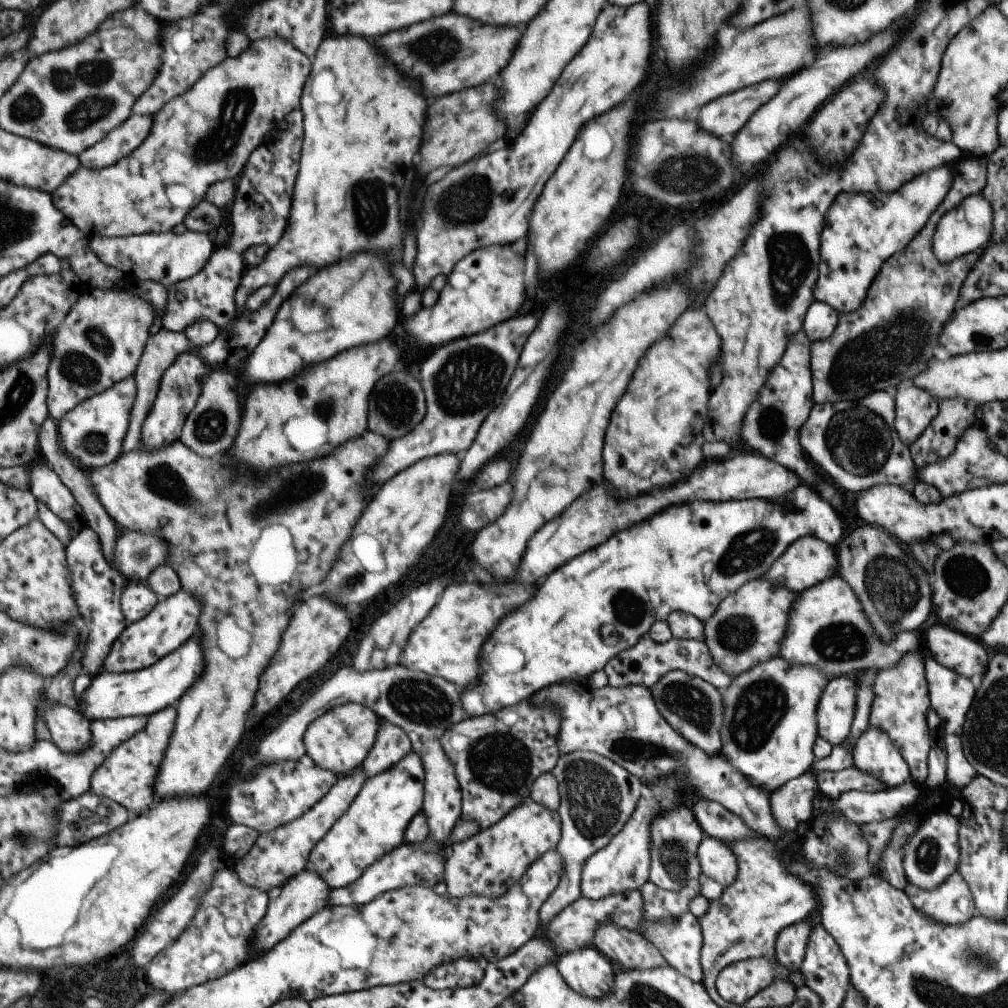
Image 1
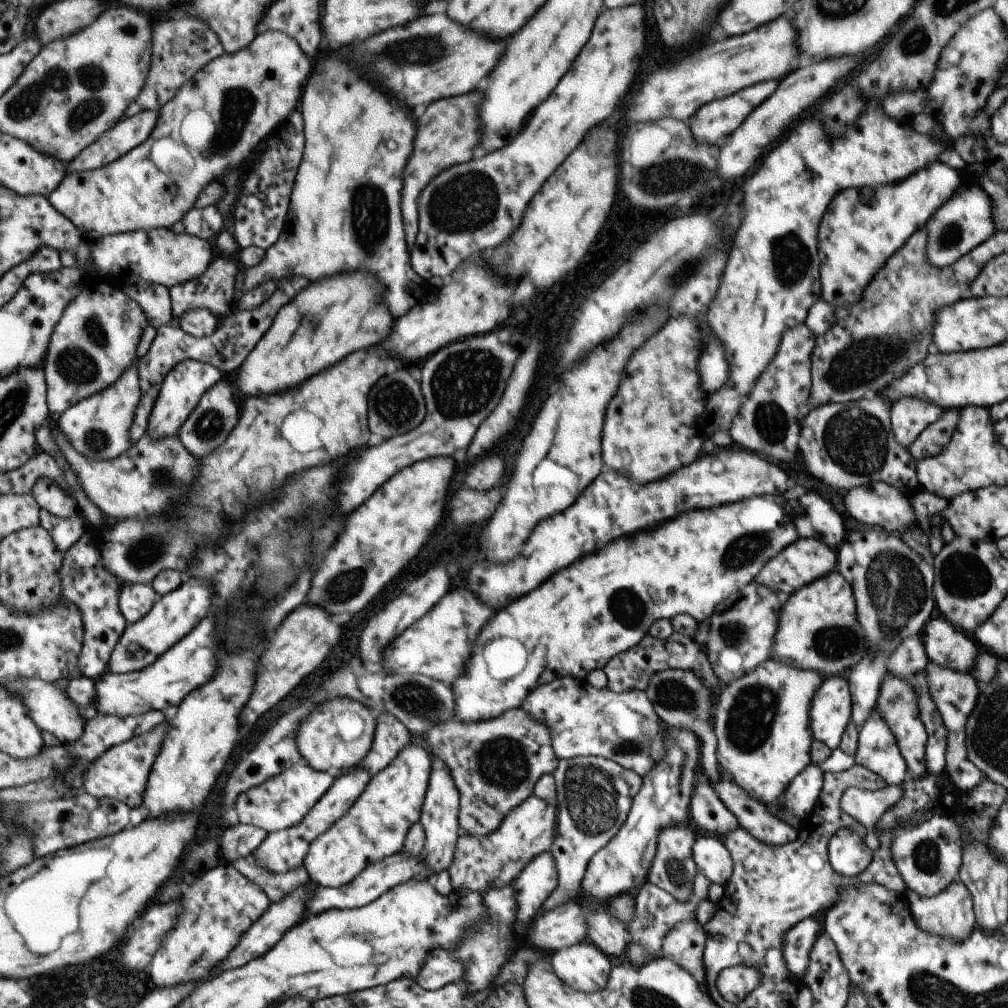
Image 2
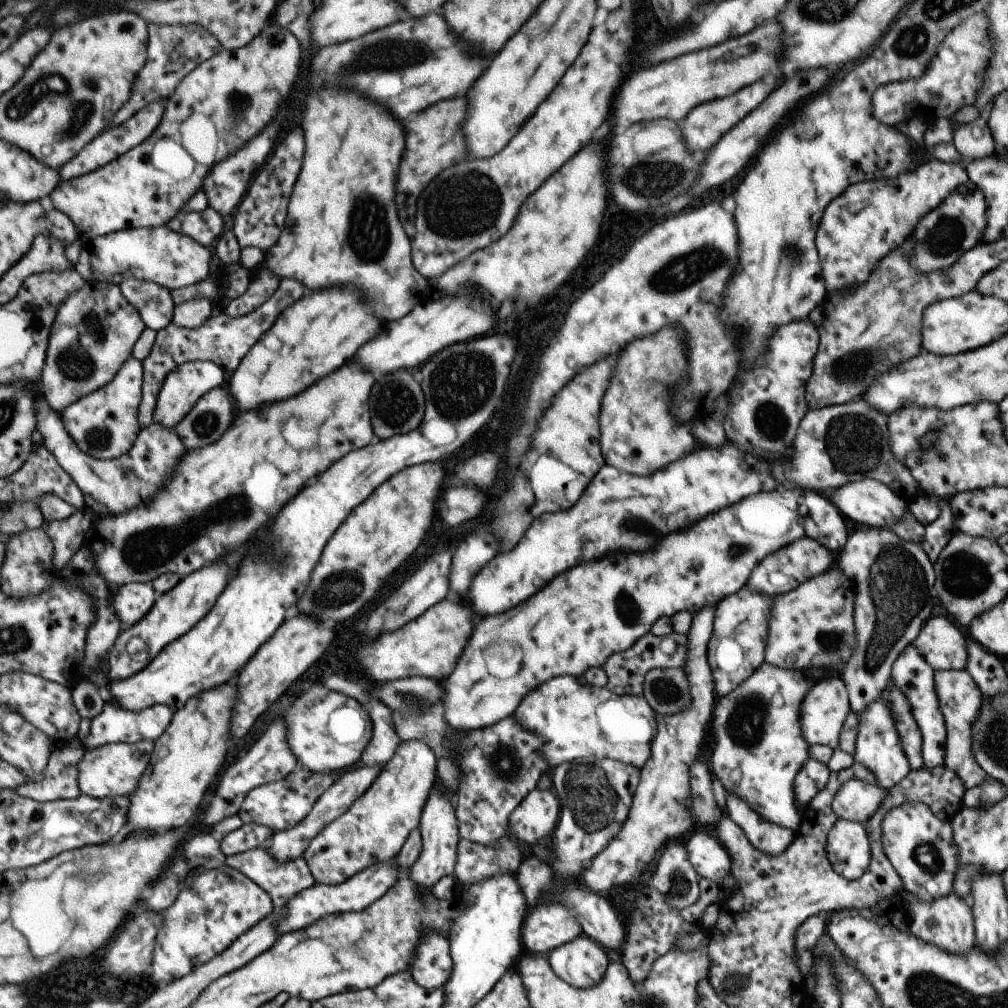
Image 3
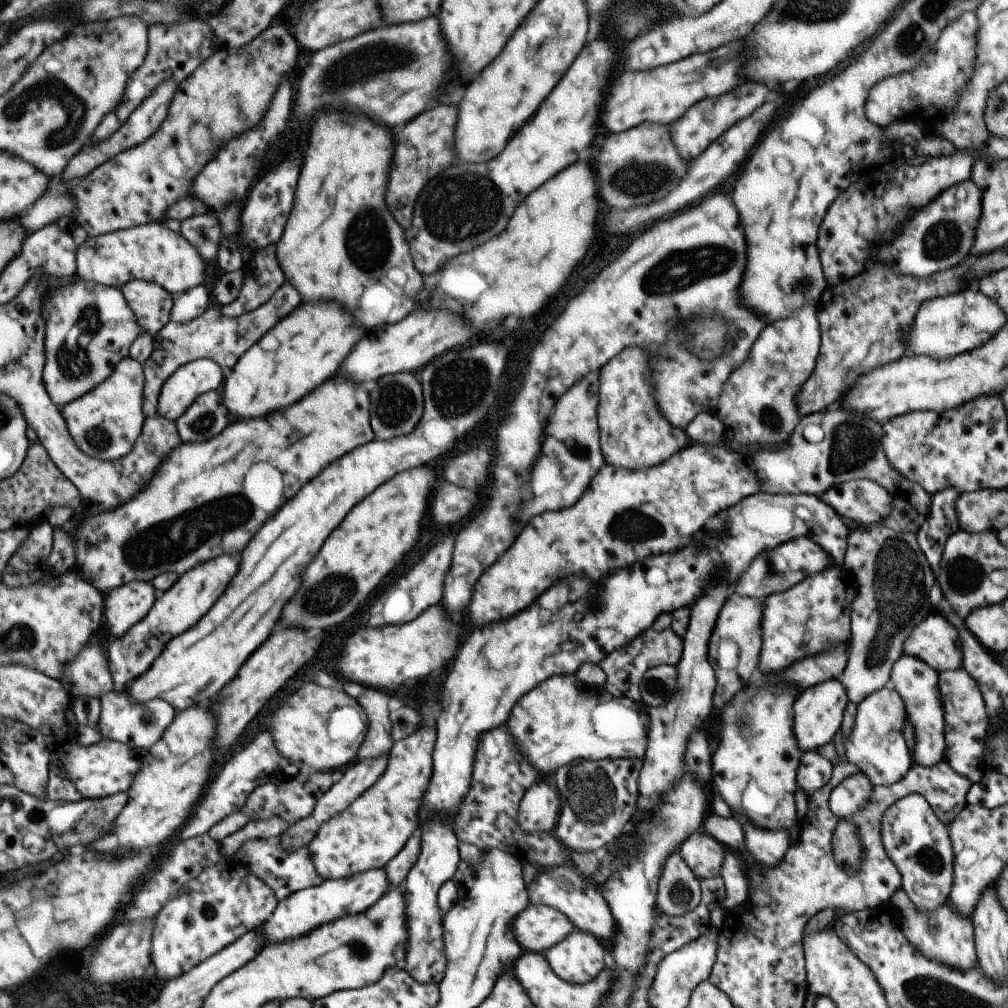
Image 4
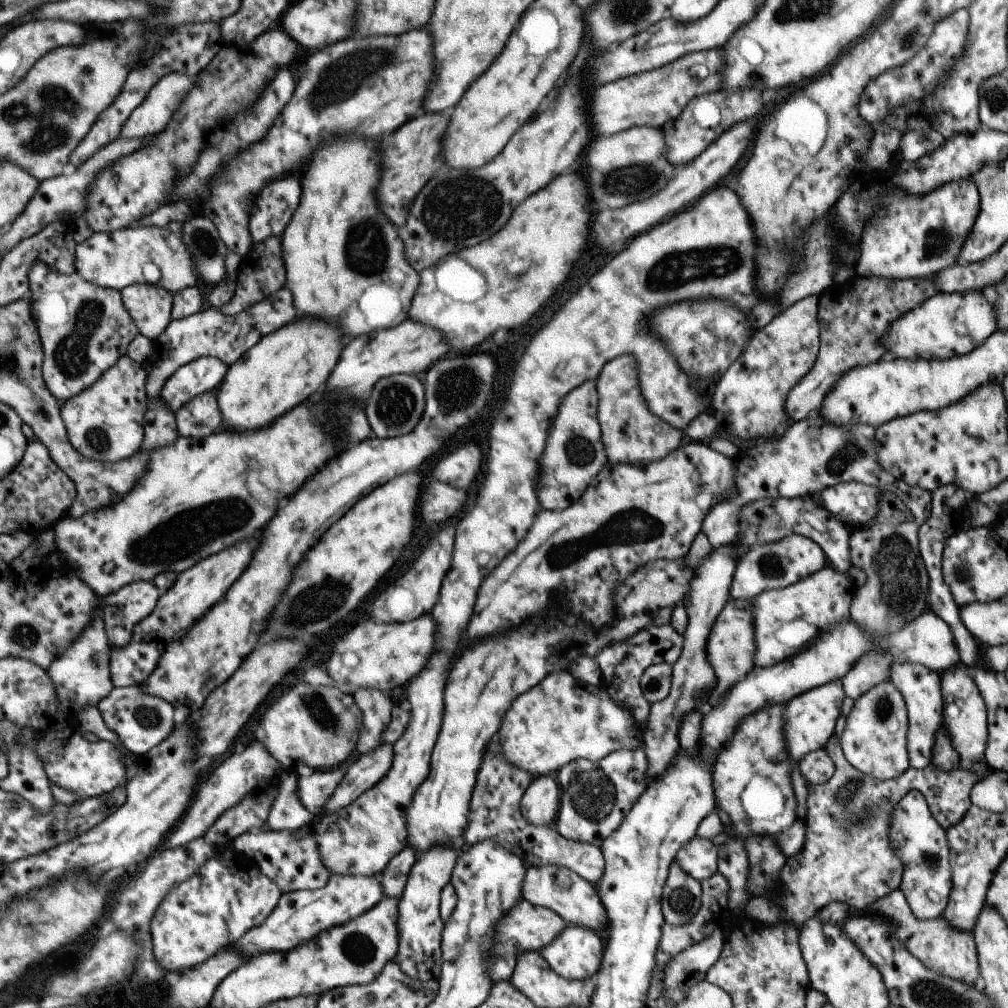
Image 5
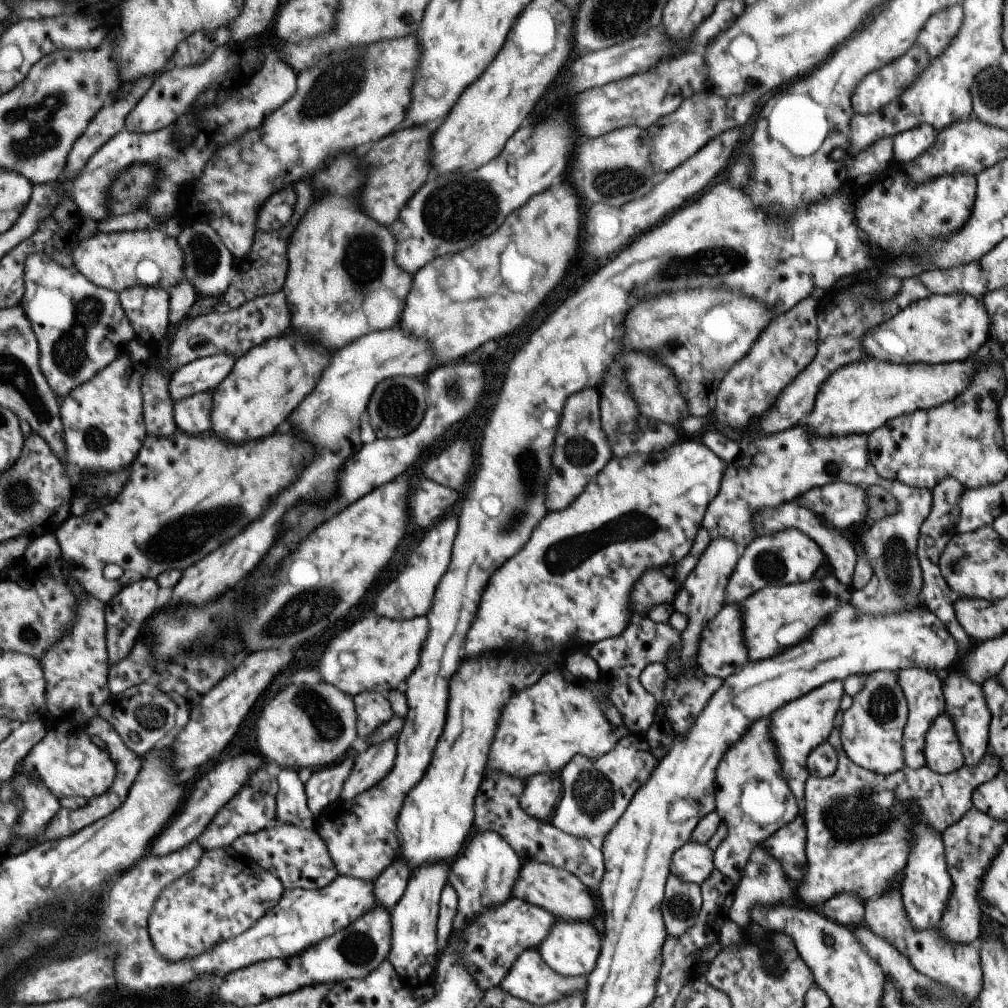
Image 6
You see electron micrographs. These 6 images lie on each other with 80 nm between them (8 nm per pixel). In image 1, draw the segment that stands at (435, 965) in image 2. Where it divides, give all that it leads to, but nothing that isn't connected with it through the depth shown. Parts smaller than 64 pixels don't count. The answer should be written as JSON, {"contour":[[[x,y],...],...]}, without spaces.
{"contour":[[[457,959],[452,963],[435,968],[421,982],[430,989],[452,989],[472,987],[479,984],[483,976],[482,964],[473,959]]]}

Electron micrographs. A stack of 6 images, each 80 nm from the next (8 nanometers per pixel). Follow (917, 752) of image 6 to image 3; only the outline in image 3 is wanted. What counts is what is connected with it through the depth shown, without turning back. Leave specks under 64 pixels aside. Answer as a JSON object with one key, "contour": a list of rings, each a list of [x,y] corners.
{"contour":[[[909,643],[892,662],[890,680],[893,686],[904,692],[908,700],[910,712],[915,719],[922,736],[921,756],[922,766],[926,769],[944,766],[944,750],[946,743],[946,725],[943,722],[936,699],[933,684],[934,670],[922,658],[913,643]]]}

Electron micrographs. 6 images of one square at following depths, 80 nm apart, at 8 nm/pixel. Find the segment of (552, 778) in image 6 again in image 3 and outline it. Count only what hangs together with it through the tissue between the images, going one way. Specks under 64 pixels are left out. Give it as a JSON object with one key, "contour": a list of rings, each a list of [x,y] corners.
{"contour":[[[535,788],[528,792],[523,800],[510,812],[508,816],[508,833],[494,840],[493,844],[479,844],[460,838],[456,850],[456,866],[451,876],[456,886],[468,887],[479,884],[485,879],[501,873],[515,874],[520,862],[525,860],[522,850],[527,850],[538,843],[546,843],[552,835],[558,822],[559,805],[553,792],[540,791]]]}

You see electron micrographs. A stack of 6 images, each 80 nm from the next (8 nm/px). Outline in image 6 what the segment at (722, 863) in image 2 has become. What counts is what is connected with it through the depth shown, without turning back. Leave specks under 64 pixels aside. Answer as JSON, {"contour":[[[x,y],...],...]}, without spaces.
{"contour":[[[689,840],[673,853],[669,873],[686,883],[700,885],[714,869],[712,854],[707,843],[699,844]]]}

